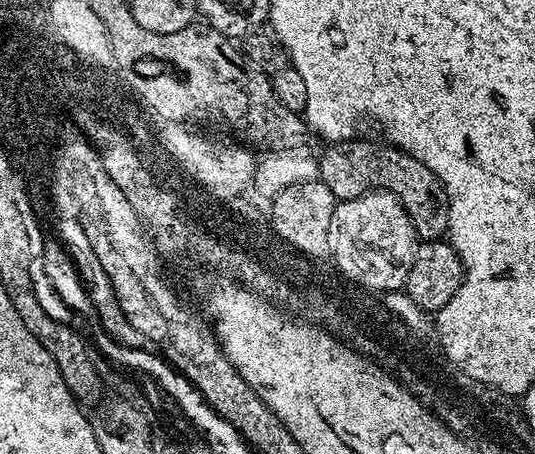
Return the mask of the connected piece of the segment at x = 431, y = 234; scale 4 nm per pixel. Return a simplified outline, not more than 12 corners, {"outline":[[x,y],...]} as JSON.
{"outline":[[334,143],[336,199],[388,190],[423,240],[447,234],[447,191],[398,146]]}

